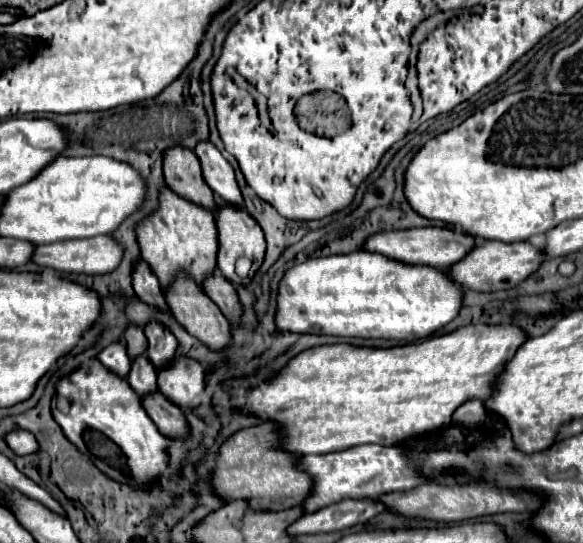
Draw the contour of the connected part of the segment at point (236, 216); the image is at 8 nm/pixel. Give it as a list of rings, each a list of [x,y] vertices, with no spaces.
[[[228,203],[220,205],[216,211],[216,229],[218,229],[218,269],[222,271],[222,275],[228,281],[240,283],[238,275],[234,273],[234,263],[238,257],[250,257],[252,273],[262,265],[264,251],[266,251],[264,231],[256,223],[256,219],[252,219],[252,215],[248,215],[248,211],[244,211],[242,207],[236,207],[236,205],[228,205]]]

